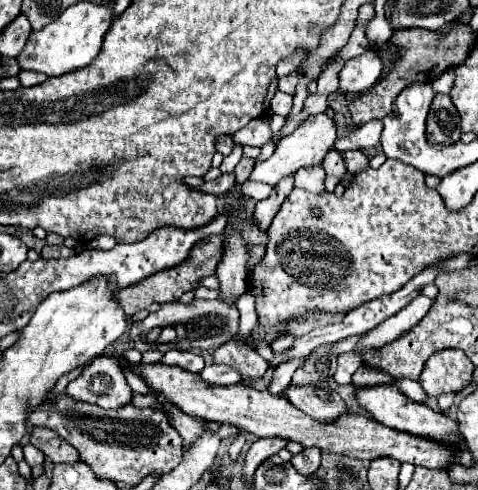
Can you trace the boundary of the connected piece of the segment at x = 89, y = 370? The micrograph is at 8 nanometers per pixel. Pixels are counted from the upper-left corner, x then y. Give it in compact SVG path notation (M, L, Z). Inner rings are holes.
M107 355L91 359L81 375L67 385L65 393L75 401L93 403L103 409L123 407L131 401L131 389L121 373L117 359Z

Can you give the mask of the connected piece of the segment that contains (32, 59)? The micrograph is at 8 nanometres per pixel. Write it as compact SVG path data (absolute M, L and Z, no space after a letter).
M75 3L67 7L67 11L55 23L49 23L47 27L33 31L17 61L21 69L41 71L47 77L59 77L63 73L81 69L99 55L103 35L107 33L111 21L113 21L113 11L107 5Z

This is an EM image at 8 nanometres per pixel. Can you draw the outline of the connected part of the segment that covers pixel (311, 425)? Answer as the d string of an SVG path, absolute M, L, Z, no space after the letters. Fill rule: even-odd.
M163 363L139 365L131 371L143 375L149 387L155 387L155 391L167 395L167 399L171 399L171 403L175 403L187 415L217 423L233 423L235 427L249 431L257 437L279 437L285 441L297 441L303 447L319 447L339 455L367 461L377 457L393 457L429 469L447 469L451 463L455 463L451 447L445 447L443 443L435 443L431 439L419 439L415 435L395 431L361 415L349 415L347 419L339 419L339 423L315 423L315 419L303 415L303 411L299 411L295 405L283 399L283 395L257 391L243 383L229 387L213 387L203 383L195 373L187 373L179 367L167 367Z

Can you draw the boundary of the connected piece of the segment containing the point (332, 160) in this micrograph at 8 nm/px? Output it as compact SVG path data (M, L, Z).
M331 149L329 153L327 153L327 159L323 159L323 169L325 169L325 173L327 173L327 181L325 181L325 185L327 185L327 189L335 189L335 185L343 179L343 175L347 173L347 165L345 165L345 159L343 159L343 155L337 151L337 149Z

